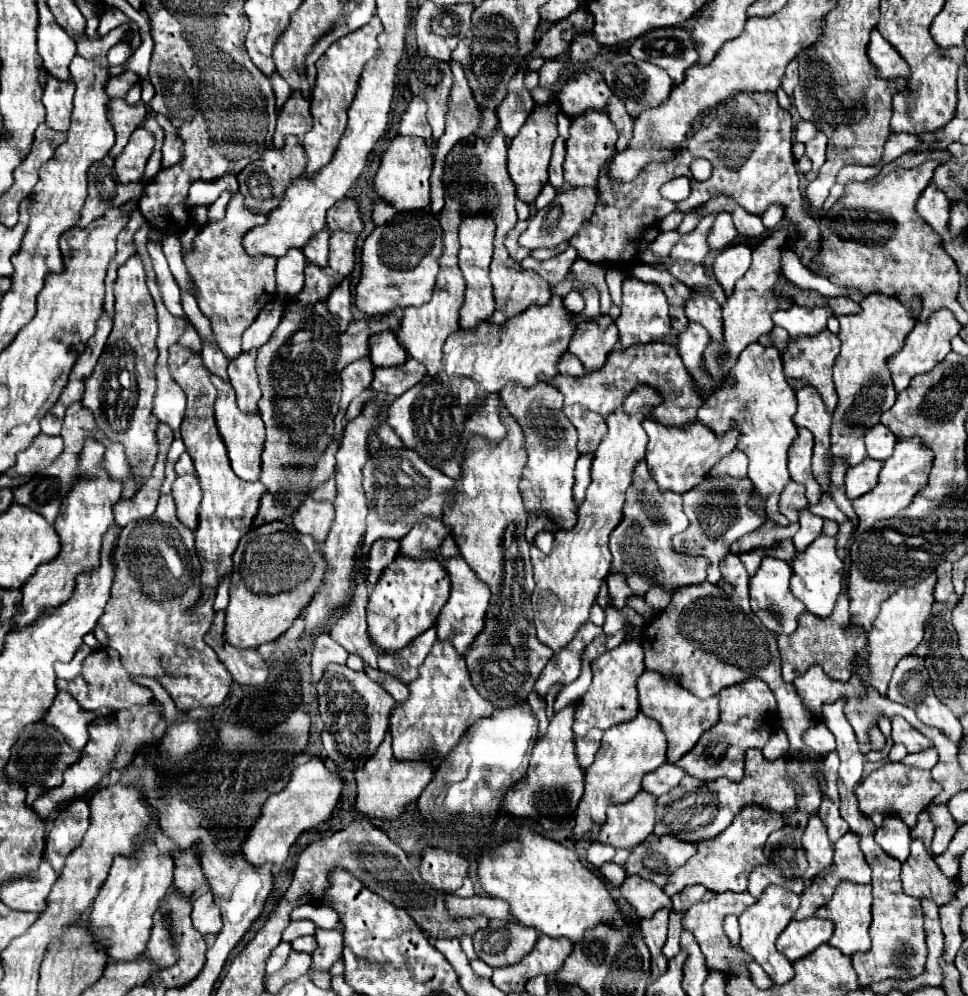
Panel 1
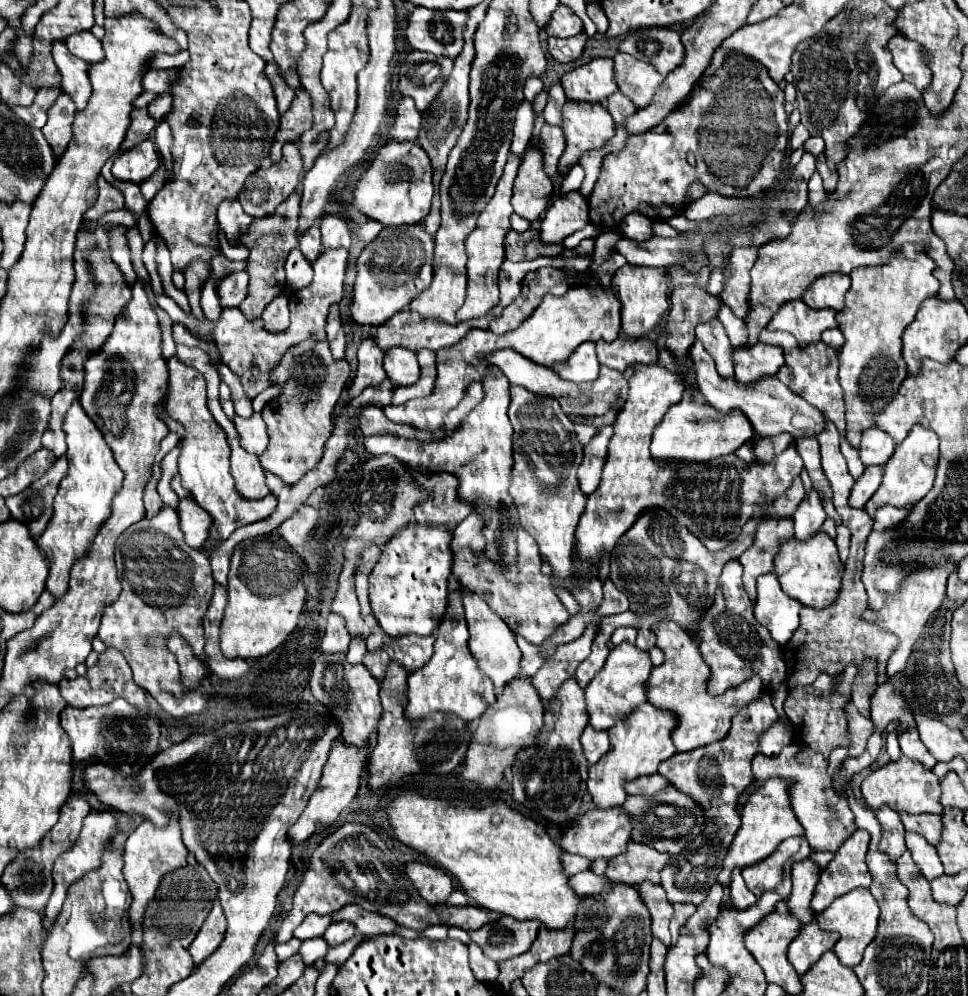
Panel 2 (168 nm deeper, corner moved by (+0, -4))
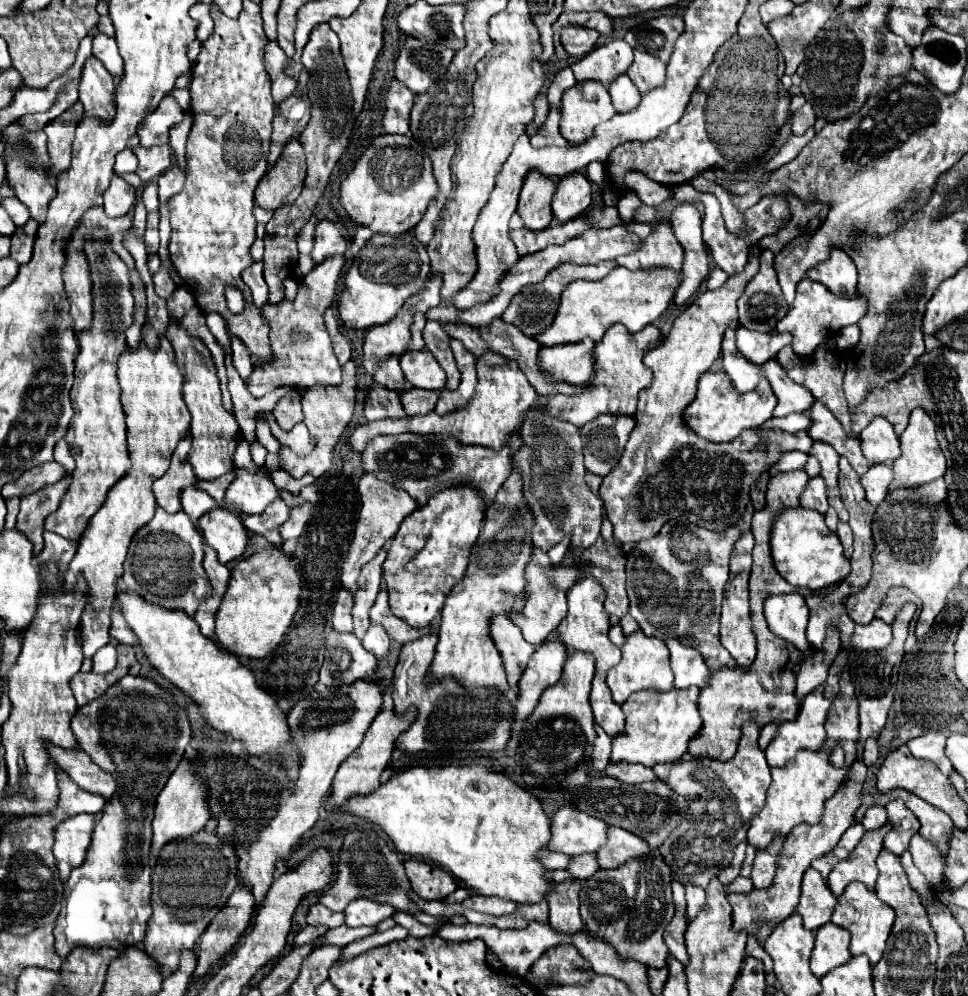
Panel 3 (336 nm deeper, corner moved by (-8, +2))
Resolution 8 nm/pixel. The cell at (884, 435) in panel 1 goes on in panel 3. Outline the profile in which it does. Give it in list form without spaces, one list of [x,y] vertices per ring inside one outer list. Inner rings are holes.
[[[874,418],[860,432],[860,444],[870,464],[890,464],[900,456],[900,440],[884,418]]]

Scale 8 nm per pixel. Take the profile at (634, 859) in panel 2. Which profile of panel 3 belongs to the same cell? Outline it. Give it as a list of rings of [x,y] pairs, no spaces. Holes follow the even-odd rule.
[[[608,826],[608,840],[602,848],[598,848],[596,858],[600,868],[618,868],[632,856],[644,856],[644,854],[654,854],[650,848],[646,848],[644,840],[638,840],[638,836],[622,828]]]

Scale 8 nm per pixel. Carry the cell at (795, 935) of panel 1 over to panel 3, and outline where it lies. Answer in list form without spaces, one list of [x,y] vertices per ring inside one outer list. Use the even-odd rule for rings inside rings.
[[[832,922],[818,928],[816,946],[814,946],[812,960],[810,960],[812,972],[818,978],[822,978],[830,970],[838,968],[840,964],[846,964],[852,958],[848,946],[850,946],[850,932],[846,932],[844,928],[836,926]]]

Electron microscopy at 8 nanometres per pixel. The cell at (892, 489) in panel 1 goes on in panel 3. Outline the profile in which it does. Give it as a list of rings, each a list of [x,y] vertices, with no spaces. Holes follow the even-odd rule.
[[[916,408],[912,412],[908,428],[900,434],[900,450],[902,450],[902,454],[894,462],[894,478],[890,482],[890,490],[928,484],[930,480],[944,476],[946,458],[944,458],[944,454],[938,446],[938,440],[936,440],[936,424],[932,422],[932,418],[926,414],[924,408]]]

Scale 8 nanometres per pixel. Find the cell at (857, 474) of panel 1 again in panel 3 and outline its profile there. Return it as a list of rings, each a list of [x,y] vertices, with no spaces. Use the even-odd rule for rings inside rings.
[[[874,464],[866,474],[860,476],[860,482],[866,490],[866,500],[872,506],[878,506],[886,498],[890,480],[892,480],[892,468],[888,464]]]

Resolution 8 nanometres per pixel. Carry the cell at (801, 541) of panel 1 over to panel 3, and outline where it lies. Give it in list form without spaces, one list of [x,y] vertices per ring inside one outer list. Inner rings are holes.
[[[820,476],[810,478],[810,482],[806,484],[804,492],[800,494],[800,506],[804,508],[812,508],[820,514],[824,514],[828,510],[828,500],[826,500],[826,484]]]

